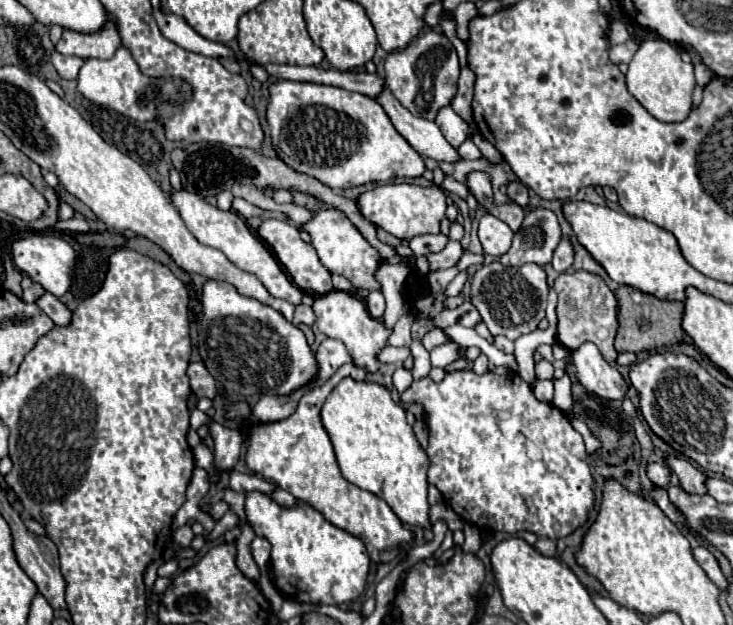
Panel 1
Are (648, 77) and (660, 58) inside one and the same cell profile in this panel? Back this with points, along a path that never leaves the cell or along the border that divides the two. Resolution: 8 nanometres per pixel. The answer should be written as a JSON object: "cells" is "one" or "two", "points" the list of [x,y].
{"cells":"one","points":[[655,68]]}

